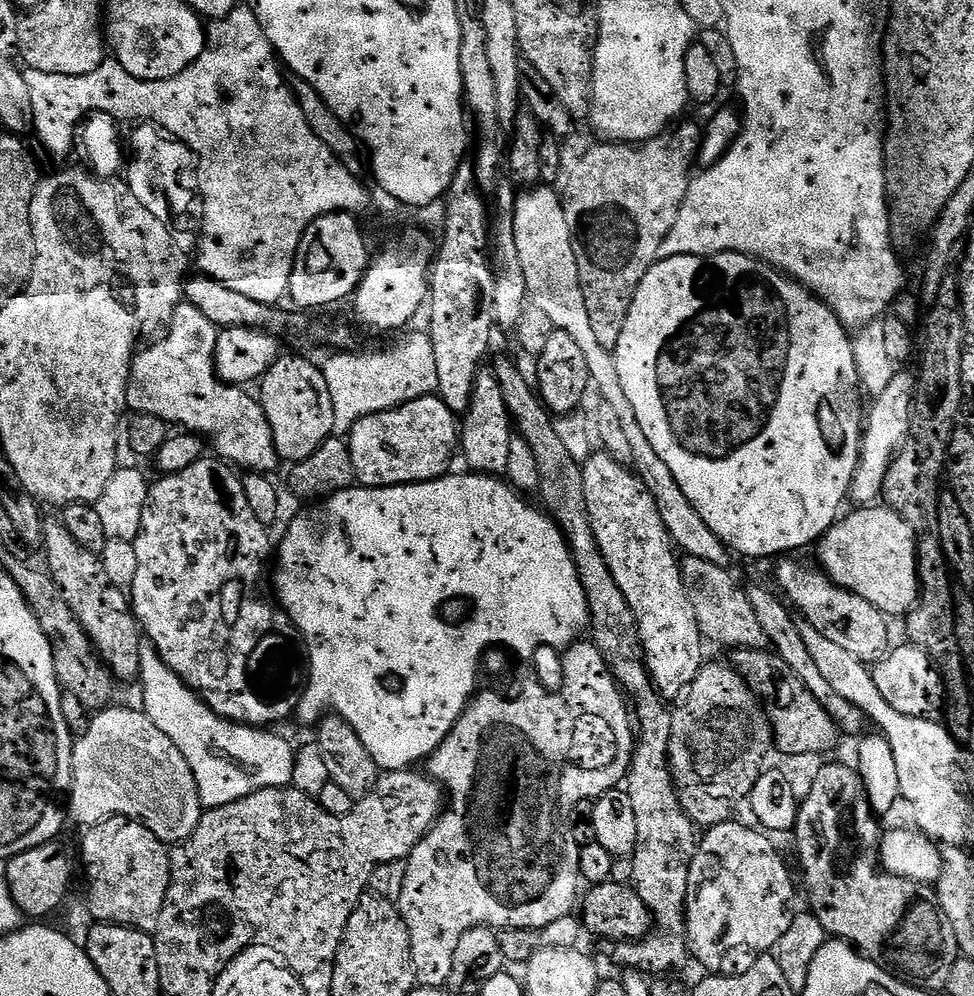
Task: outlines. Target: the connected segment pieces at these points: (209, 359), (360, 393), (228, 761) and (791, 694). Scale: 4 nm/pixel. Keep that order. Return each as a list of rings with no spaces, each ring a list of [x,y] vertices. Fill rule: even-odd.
[[[182,302],[174,310],[170,323],[161,340],[153,342],[149,348],[141,347],[132,357],[132,369],[128,379],[128,408],[136,414],[154,414],[162,418],[169,426],[178,427],[188,434],[207,438],[216,447],[215,455],[219,459],[240,470],[251,470],[261,474],[272,474],[281,458],[274,446],[274,434],[266,418],[259,399],[252,396],[243,387],[226,384],[216,374],[216,337],[218,329],[198,306]]]
[[[420,330],[413,336],[408,336],[393,352],[370,352],[366,356],[348,354],[344,360],[344,368],[324,368],[326,386],[330,386],[330,402],[334,402],[333,437],[344,438],[351,432],[352,427],[364,416],[375,412],[388,412],[405,404],[408,400],[417,400],[423,396],[431,396],[438,386],[438,366],[434,366],[434,346],[427,331]]]
[[[146,638],[141,639],[140,641],[140,653],[142,654],[142,666],[140,667],[138,685],[140,684],[141,690],[144,691],[144,704],[142,704],[142,710],[150,718],[150,722],[154,722],[154,726],[158,726],[158,730],[162,730],[162,734],[166,734],[170,738],[170,742],[174,742],[174,746],[178,746],[178,750],[182,750],[182,758],[186,758],[186,762],[190,762],[190,770],[194,770],[194,778],[198,782],[198,794],[200,795],[200,801],[203,802],[205,809],[226,806],[230,802],[238,802],[242,798],[246,798],[258,790],[266,790],[267,788],[286,788],[291,785],[292,775],[294,774],[296,752],[294,751],[293,746],[291,748],[291,746],[276,733],[279,731],[265,730],[263,727],[253,726],[251,724],[236,724],[233,720],[228,720],[225,716],[217,714],[206,701],[197,695],[197,693],[193,692],[187,684],[182,682],[182,678],[178,678],[178,674],[174,674],[174,670],[170,670],[164,665],[162,658],[158,654],[158,650]]]
[[[767,647],[737,648],[731,653],[731,656],[732,668],[744,679],[748,689],[755,694],[757,700],[760,701],[760,707],[768,716],[769,723],[772,724],[774,748],[777,753],[780,751],[784,756],[816,756],[819,752],[828,752],[835,746],[836,736],[838,737],[835,722],[826,714],[824,707],[810,694],[810,690],[806,690],[806,686],[794,674],[794,670],[790,670],[790,666],[786,666],[786,662],[782,662],[782,658],[778,658],[776,653]]]

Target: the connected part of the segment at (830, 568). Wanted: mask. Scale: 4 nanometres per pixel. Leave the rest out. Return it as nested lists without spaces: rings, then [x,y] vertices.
[[[860,506],[848,517],[837,519],[829,526],[815,545],[814,551],[820,561],[819,567],[824,575],[829,576],[836,585],[852,592],[858,598],[870,602],[889,618],[907,617],[908,611],[914,607],[920,597],[920,583],[916,573],[916,539],[910,526],[899,516],[893,508],[887,506]]]

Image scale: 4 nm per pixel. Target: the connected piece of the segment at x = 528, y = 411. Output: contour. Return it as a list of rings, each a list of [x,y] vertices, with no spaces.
[[[515,359],[498,361],[494,364],[494,371],[498,386],[502,386],[502,398],[506,398],[515,431],[529,443],[534,459],[538,461],[539,503],[564,533],[564,541],[572,551],[574,566],[588,599],[591,643],[596,645],[596,649],[608,663],[612,677],[634,709],[636,749],[632,752],[632,765],[629,766],[626,777],[626,791],[638,825],[638,842],[631,855],[634,866],[631,887],[636,889],[638,898],[646,902],[654,927],[642,940],[617,943],[613,947],[616,949],[612,956],[618,963],[625,964],[625,969],[642,972],[652,978],[680,974],[676,972],[690,964],[686,909],[690,862],[696,853],[698,828],[682,810],[676,788],[672,785],[672,774],[668,769],[672,714],[669,705],[664,705],[667,704],[665,697],[656,691],[652,675],[648,673],[636,616],[630,610],[622,590],[618,590],[618,582],[614,582],[614,574],[610,574],[610,566],[606,566],[606,558],[602,558],[598,538],[594,538],[594,530],[590,526],[590,510],[586,510],[586,489],[582,486],[584,469],[581,461],[574,459],[558,439],[553,413],[545,408],[534,385],[522,378]]]

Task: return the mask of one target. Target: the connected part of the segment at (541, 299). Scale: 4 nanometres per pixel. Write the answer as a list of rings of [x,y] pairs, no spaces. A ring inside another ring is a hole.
[[[532,186],[517,195],[514,242],[518,242],[518,258],[522,261],[522,274],[526,274],[530,303],[548,315],[555,331],[565,332],[574,338],[575,344],[586,357],[588,379],[594,385],[594,392],[601,396],[599,399],[603,404],[613,408],[618,422],[631,425],[636,415],[618,379],[616,357],[608,348],[598,346],[598,338],[590,326],[590,314],[586,311],[586,298],[582,298],[582,286],[578,278],[578,262],[574,258],[574,242],[570,226],[566,226],[564,202],[555,187]]]

